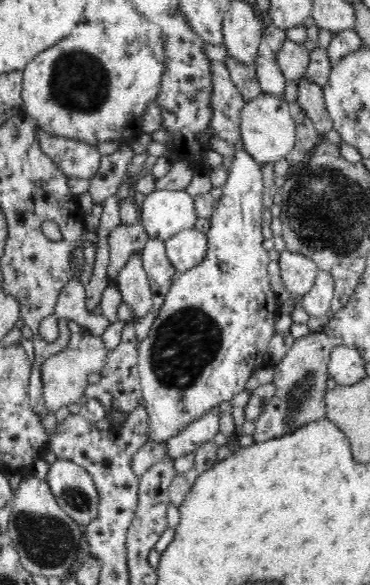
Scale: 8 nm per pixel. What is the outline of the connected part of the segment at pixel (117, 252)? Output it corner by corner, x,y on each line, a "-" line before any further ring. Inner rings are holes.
120,224
108,233
108,246
111,247
111,250
107,276
110,283
115,283
119,270
132,253
141,254
148,239
148,233
140,224

